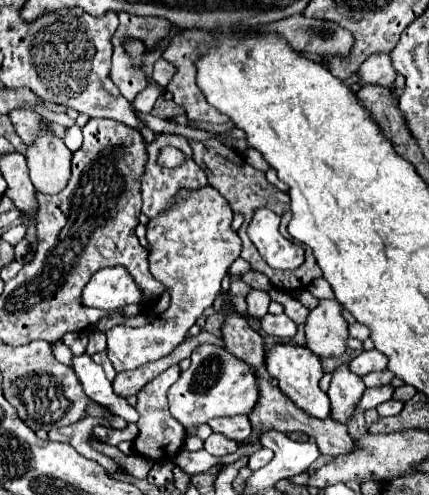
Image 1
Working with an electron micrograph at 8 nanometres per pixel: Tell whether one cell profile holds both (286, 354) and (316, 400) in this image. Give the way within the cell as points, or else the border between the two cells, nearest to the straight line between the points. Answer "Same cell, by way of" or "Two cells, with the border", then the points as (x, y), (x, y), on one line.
Same cell, by way of (286, 367), (303, 378), (311, 391), (319, 399)

